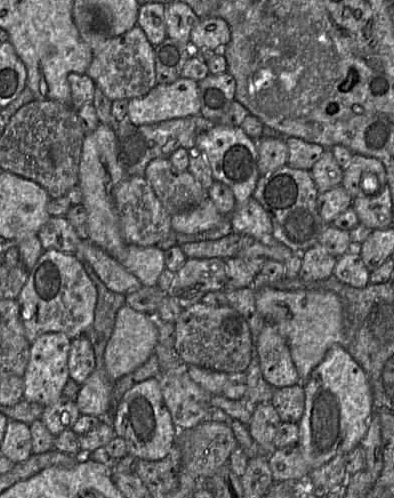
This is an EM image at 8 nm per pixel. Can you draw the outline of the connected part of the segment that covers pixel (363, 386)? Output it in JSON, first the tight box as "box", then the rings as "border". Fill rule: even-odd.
{"box":[298,345,373,470],"border":[[[333,345],[304,383],[305,410],[299,426],[298,446],[313,470],[339,454],[359,446],[373,414],[373,397],[368,378],[349,352]]]}

